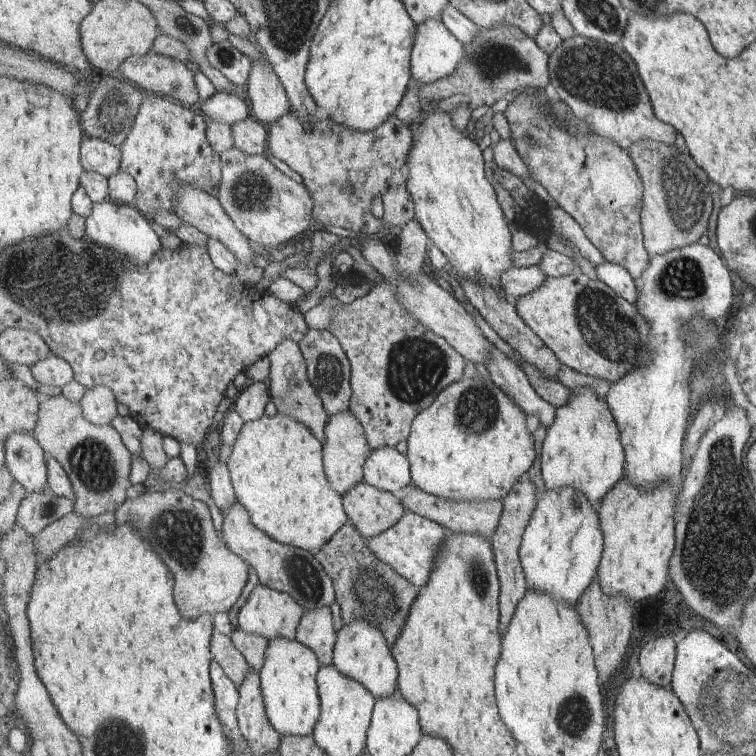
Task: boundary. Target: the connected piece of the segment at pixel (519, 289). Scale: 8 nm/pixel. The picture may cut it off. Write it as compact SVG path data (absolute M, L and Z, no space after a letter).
M539 266L511 267L502 276L502 290L510 302L537 290L549 278Z

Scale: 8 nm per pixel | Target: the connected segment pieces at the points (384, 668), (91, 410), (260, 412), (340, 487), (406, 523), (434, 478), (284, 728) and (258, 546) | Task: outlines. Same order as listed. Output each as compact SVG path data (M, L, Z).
M355 619L338 631L334 650L334 665L347 676L358 680L371 691L377 700L394 694L398 688L399 669L387 637L379 627L365 619Z
M107 385L88 389L80 403L87 420L96 425L108 425L117 416L117 397Z
M268 380L252 381L250 385L243 388L236 400L236 409L247 423L258 421L265 416L265 408L269 400L273 398L270 396Z
M345 411L339 415L333 415L326 424L326 441L324 442L324 465L327 478L331 486L341 496L345 496L356 484L364 480L364 468L367 460L374 451L369 444L366 428L353 414L353 411Z
M407 510L397 524L382 532L378 537L365 539L370 549L384 562L391 565L401 576L407 577L411 584L424 587L429 584L434 570L434 560L441 551L442 544L450 532L443 525Z
M479 375L453 383L418 414L407 448L413 482L429 494L454 501L503 500L537 460L535 436L527 428L527 413L492 378Z
M296 638L271 639L266 650L260 679L266 711L274 727L284 735L313 734L322 711L322 700L318 691L318 672L322 664L317 653Z
M238 500L223 512L222 538L227 546L251 565L265 586L285 591L307 611L329 607L336 602L334 580L315 556L315 552L280 543L259 530L251 520L250 512Z

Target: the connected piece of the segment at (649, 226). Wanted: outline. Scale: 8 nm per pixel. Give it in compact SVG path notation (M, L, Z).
M646 140L633 143L630 155L642 176L644 182L644 199L642 206L642 227L646 249L650 256L660 255L670 250L696 243L709 226L709 216L713 210L713 196L711 196L711 180L689 152L681 152L675 145Z

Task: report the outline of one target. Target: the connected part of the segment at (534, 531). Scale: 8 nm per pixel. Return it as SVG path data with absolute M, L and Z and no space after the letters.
M575 487L546 490L538 497L538 506L524 532L520 548L520 557L526 572L528 588L531 591L552 594L572 605L577 604L587 587L597 577L605 546L606 536L600 523L599 508L592 505L584 492L578 491Z

